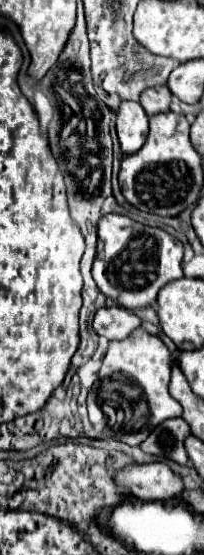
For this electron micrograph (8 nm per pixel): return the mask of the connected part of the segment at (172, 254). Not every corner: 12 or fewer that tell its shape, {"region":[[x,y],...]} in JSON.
{"region":[[123,215],[99,221],[93,279],[125,309],[181,279],[183,245]]}

